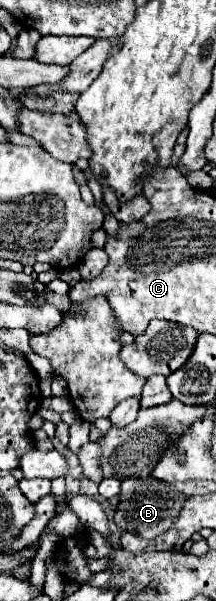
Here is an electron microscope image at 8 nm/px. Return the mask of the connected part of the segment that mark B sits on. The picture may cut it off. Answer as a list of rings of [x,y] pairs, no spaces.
[[[151,476],[131,478],[121,482],[119,504],[113,520],[123,532],[135,532],[145,540],[151,540],[157,538],[157,534],[163,534],[163,530],[171,528],[171,522],[175,522],[175,518],[181,514],[185,500],[187,496],[181,490],[177,490],[173,484],[159,482],[157,478]]]

